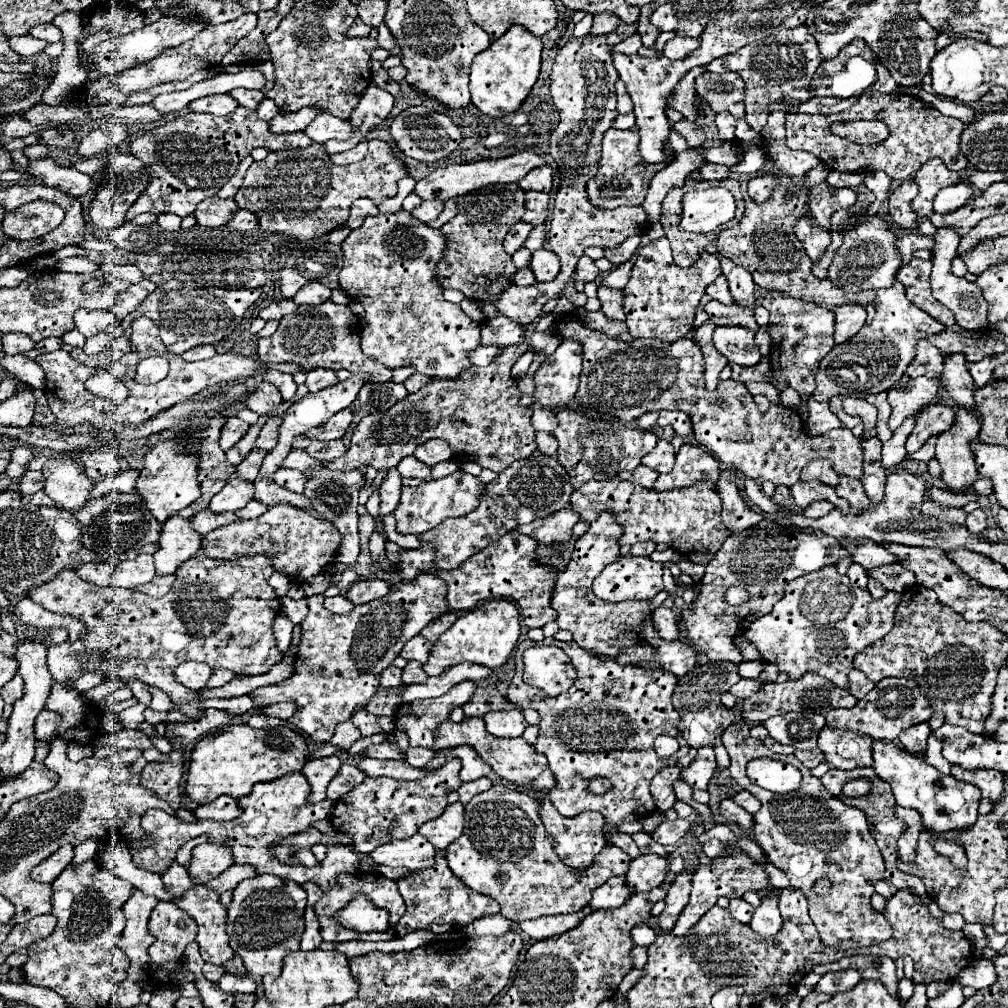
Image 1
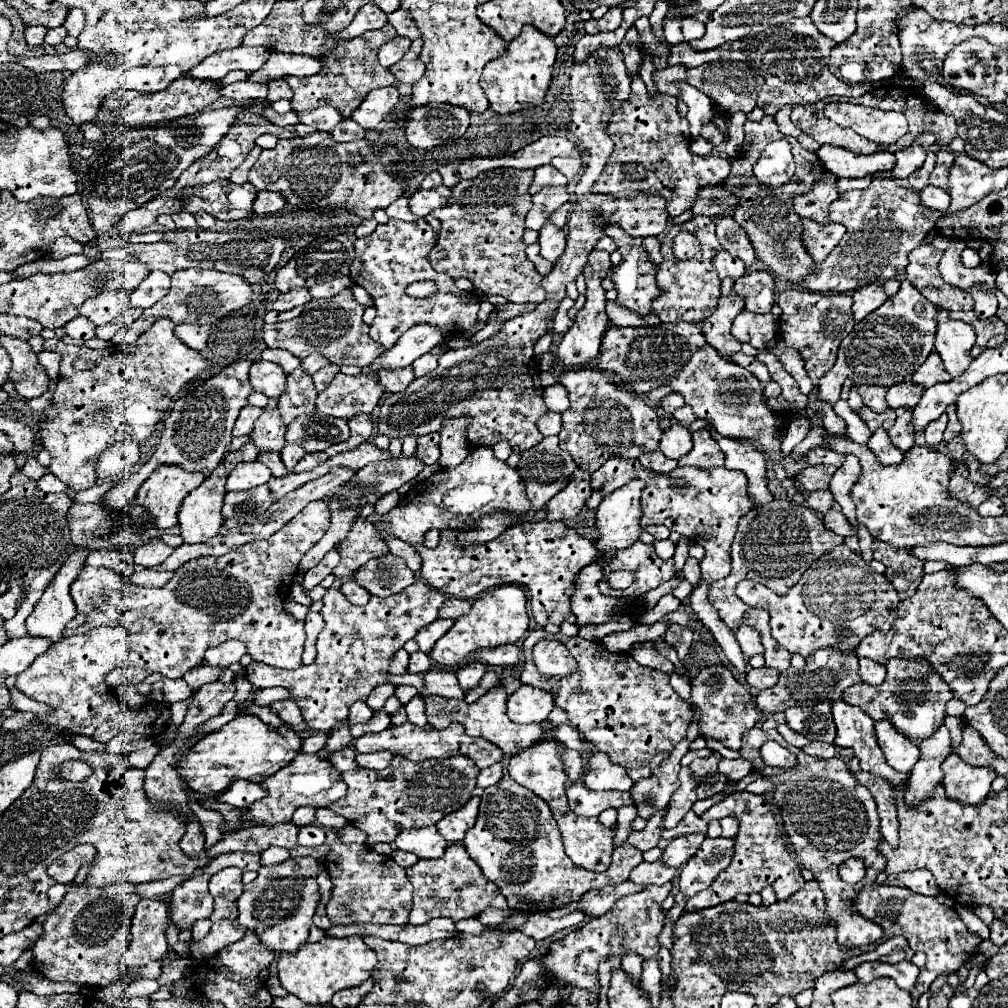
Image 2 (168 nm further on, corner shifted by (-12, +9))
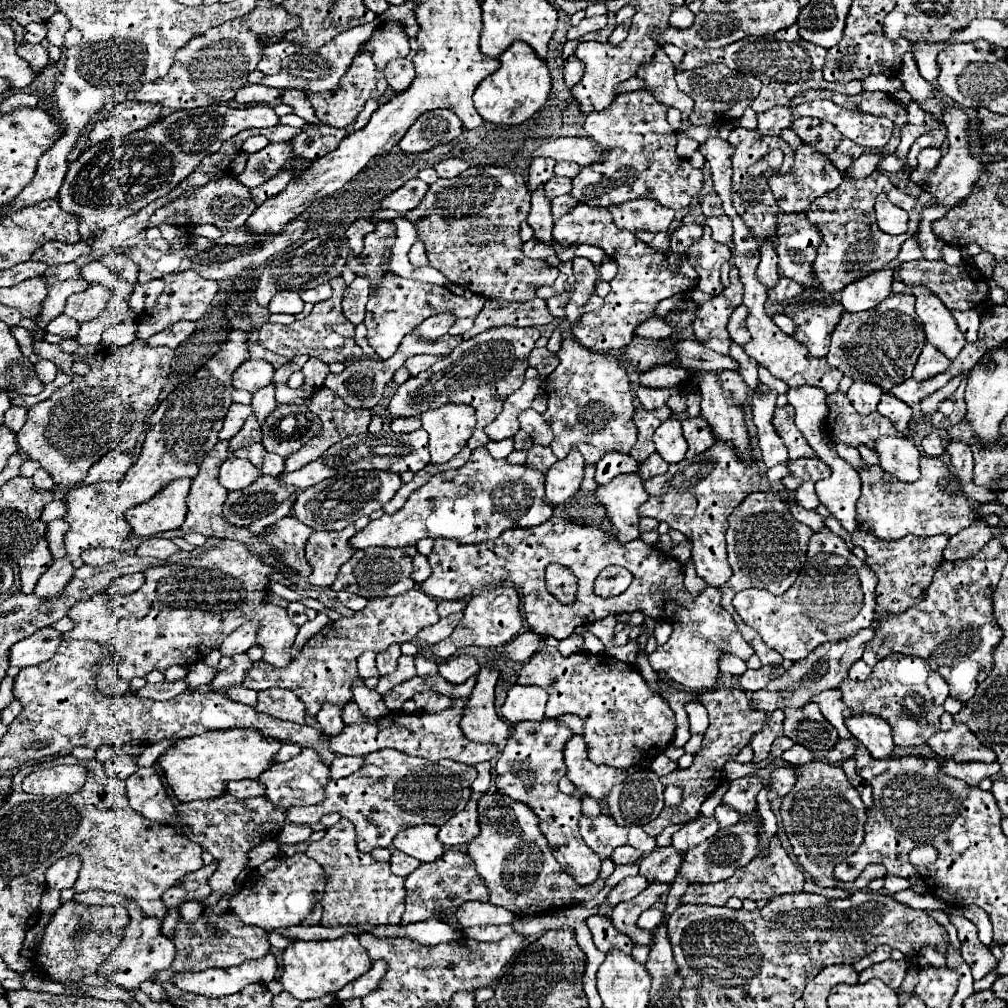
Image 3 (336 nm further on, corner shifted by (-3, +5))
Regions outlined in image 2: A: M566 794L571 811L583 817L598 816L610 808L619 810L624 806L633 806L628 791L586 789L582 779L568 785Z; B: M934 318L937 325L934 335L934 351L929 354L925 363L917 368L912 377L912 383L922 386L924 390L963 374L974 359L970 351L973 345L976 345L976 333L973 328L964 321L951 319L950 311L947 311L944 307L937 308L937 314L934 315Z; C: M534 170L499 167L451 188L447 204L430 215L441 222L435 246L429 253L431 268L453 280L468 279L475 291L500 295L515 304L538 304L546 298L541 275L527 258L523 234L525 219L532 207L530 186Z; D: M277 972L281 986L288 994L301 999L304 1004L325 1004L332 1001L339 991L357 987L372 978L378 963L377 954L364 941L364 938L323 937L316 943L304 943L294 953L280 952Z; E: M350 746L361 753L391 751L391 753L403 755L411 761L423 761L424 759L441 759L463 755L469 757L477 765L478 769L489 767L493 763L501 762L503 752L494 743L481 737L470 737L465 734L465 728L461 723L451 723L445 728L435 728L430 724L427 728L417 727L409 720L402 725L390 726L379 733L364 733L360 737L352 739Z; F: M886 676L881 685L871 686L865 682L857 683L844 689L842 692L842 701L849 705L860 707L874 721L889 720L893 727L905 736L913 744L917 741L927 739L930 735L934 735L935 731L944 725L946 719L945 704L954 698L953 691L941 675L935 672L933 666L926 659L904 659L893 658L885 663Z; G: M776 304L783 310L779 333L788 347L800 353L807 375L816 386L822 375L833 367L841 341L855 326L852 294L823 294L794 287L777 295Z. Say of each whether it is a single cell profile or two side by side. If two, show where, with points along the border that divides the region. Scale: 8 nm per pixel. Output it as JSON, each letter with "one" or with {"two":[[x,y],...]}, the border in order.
{"A":"one","B":{"two":[[934,350],[937,352],[944,369],[951,378]]},"C":"one","D":"one","E":"one","F":"one","G":"one"}

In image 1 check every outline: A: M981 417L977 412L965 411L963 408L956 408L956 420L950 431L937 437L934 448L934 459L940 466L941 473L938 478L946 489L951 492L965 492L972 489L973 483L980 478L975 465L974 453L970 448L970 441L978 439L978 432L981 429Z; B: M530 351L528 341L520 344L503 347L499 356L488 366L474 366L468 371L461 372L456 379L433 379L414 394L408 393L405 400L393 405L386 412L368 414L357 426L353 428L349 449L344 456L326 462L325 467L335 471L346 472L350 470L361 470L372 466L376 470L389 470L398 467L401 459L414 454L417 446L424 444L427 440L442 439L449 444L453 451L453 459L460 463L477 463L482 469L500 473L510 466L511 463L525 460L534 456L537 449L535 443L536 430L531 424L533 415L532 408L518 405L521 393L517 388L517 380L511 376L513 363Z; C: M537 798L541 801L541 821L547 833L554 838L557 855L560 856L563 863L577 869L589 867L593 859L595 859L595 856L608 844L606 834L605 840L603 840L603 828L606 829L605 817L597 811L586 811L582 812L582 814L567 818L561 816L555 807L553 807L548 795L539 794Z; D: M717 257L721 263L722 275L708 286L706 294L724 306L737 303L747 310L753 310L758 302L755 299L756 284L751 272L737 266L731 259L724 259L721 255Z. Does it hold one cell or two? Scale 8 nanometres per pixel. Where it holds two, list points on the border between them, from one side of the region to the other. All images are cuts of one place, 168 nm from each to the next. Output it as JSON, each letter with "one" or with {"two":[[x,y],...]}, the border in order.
{"A":"one","B":"one","C":"one","D":{"two":[[722,275],[727,280],[729,292],[734,302]]}}

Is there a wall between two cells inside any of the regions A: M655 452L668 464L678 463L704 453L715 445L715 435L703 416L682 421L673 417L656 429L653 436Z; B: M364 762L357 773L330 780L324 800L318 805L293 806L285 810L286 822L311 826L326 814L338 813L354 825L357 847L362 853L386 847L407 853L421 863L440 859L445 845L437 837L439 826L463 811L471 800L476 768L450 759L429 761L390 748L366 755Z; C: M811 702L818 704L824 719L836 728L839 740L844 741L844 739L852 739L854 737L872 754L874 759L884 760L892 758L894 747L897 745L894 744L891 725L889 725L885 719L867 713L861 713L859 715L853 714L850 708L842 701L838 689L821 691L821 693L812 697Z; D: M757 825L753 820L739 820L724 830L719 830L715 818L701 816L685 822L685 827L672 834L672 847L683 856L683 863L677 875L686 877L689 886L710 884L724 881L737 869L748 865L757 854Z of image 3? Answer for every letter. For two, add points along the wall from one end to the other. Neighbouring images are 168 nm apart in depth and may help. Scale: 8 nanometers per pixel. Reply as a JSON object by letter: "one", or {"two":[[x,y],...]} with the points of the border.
{"A":{"two":[[681,421],[681,431],[686,441],[685,457]]},"B":{"two":[[438,826],[424,823],[403,828],[393,837],[390,843],[392,847]]},"C":{"two":[[853,714],[845,721],[847,731],[852,737]]},"D":{"two":[[719,830],[692,847],[683,856]]}}

